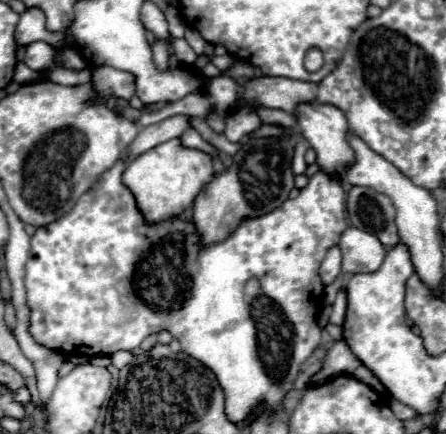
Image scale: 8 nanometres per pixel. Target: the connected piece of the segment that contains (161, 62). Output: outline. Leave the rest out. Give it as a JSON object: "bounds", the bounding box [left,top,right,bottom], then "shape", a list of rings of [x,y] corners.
{"bounds":[153,41,169,71],"shape":[[[155,41],[153,45],[153,63],[159,71],[167,71],[169,69],[169,53],[163,41]]]}

